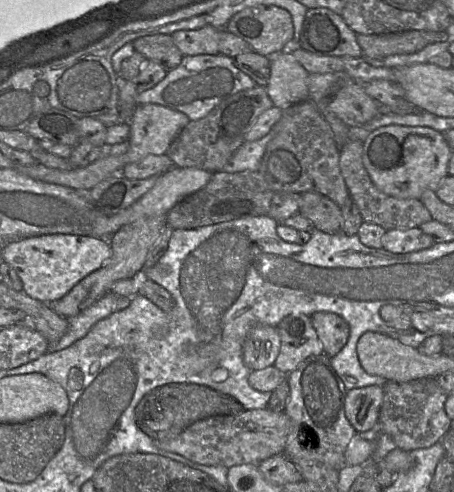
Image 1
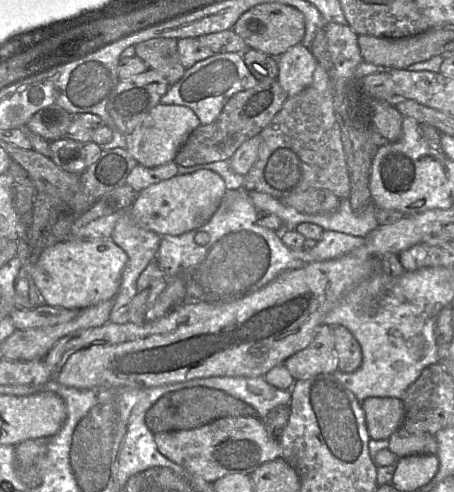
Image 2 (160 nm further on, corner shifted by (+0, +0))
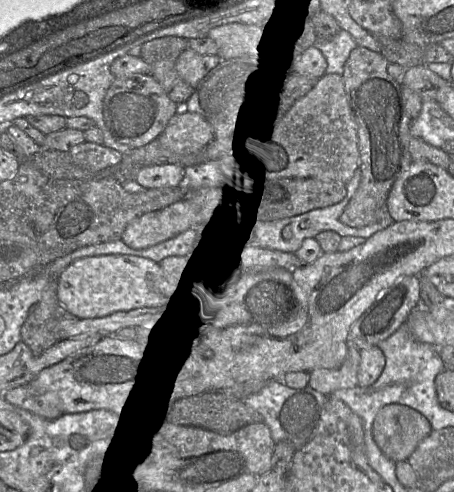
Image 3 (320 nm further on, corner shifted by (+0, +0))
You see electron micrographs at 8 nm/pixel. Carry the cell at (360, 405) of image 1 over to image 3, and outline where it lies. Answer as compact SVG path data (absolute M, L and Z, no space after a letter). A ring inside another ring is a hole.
M404 404L383 406L375 416L372 436L380 450L394 462L406 461L433 428L419 411Z

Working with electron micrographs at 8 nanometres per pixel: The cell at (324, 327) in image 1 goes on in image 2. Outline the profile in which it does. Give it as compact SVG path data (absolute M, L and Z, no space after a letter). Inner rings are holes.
M333 325L332 330L339 369L345 372L356 371L363 360L359 342L352 332L343 325Z

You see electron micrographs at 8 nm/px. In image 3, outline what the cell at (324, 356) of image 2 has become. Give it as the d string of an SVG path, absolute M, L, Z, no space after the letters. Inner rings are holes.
M349 345L346 359L339 367L319 368L308 372L307 386L323 395L331 395L339 389L353 388L358 385L360 361L359 350Z

